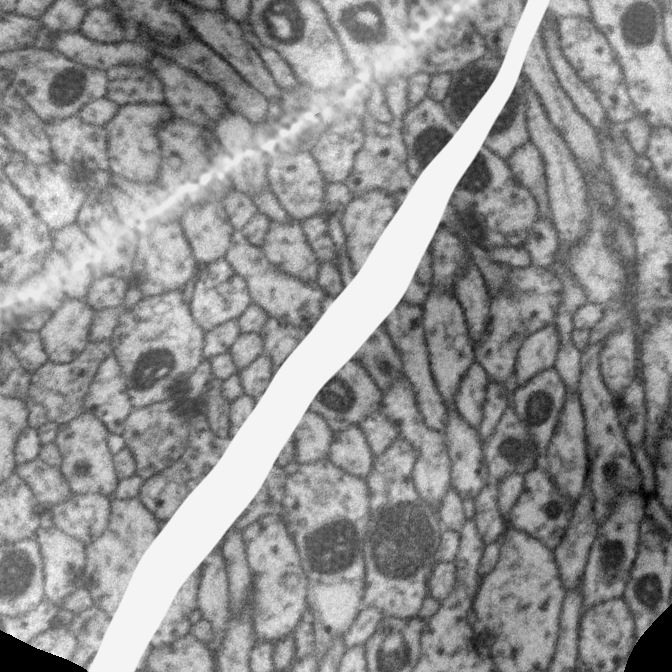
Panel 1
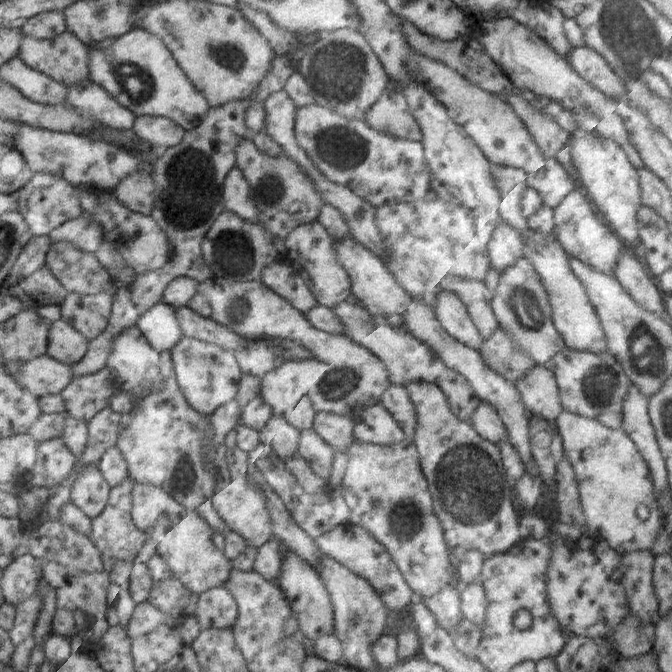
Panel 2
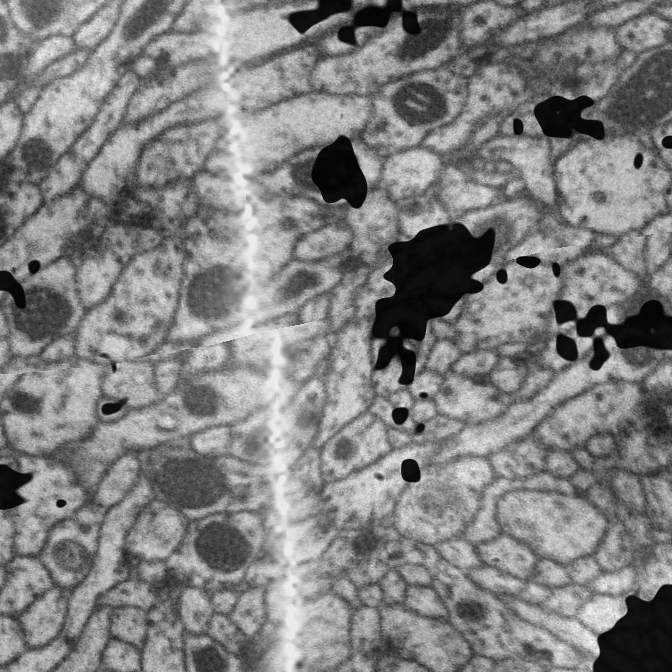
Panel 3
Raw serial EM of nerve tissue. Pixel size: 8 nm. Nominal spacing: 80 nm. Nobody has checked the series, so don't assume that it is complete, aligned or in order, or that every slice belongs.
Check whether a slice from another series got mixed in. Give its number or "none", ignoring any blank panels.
none

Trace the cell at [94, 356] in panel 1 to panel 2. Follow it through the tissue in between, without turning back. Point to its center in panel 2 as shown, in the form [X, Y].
[115, 533]

